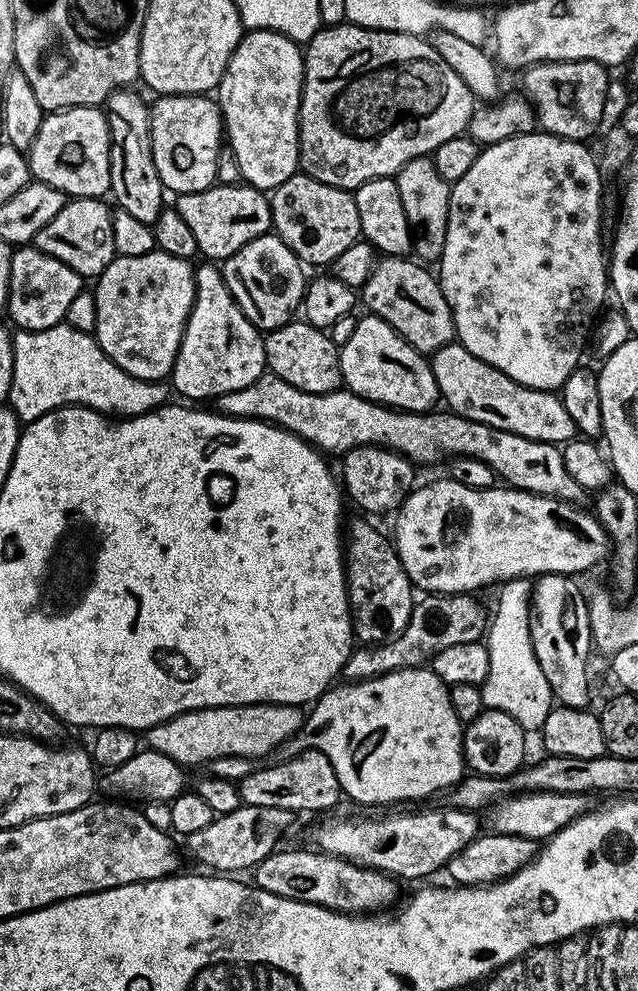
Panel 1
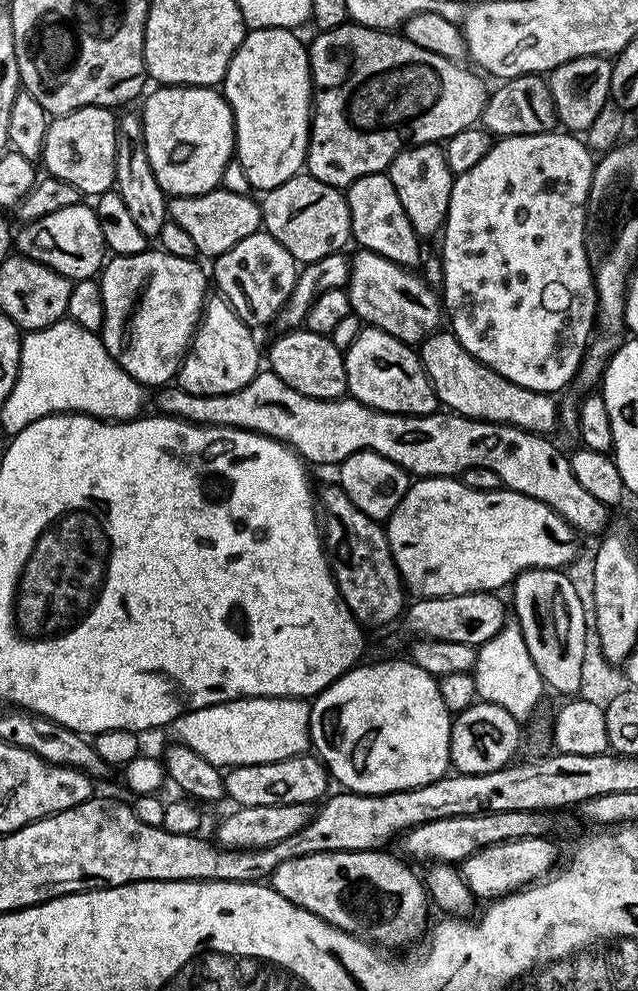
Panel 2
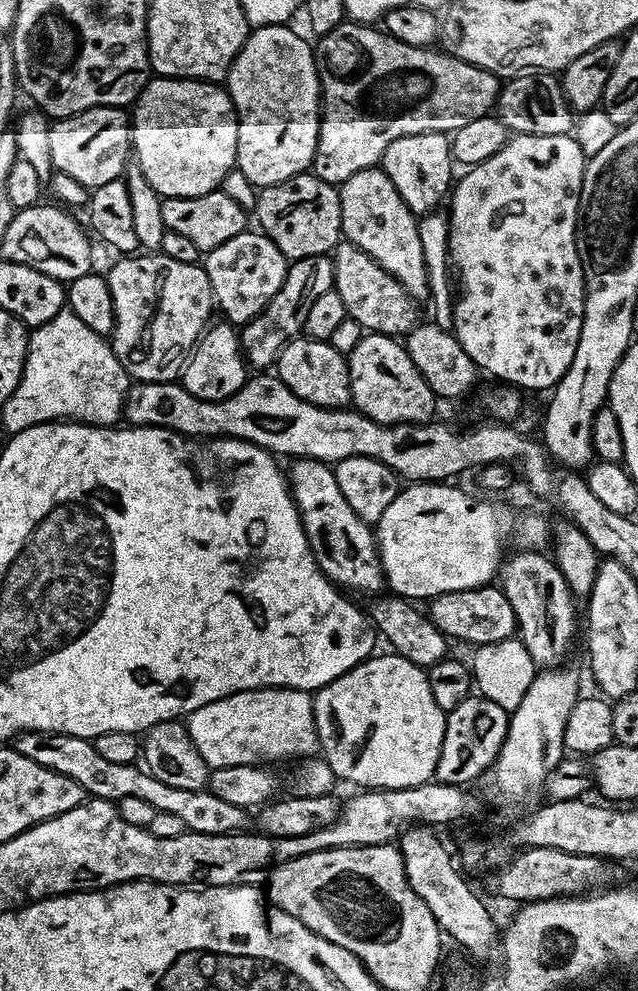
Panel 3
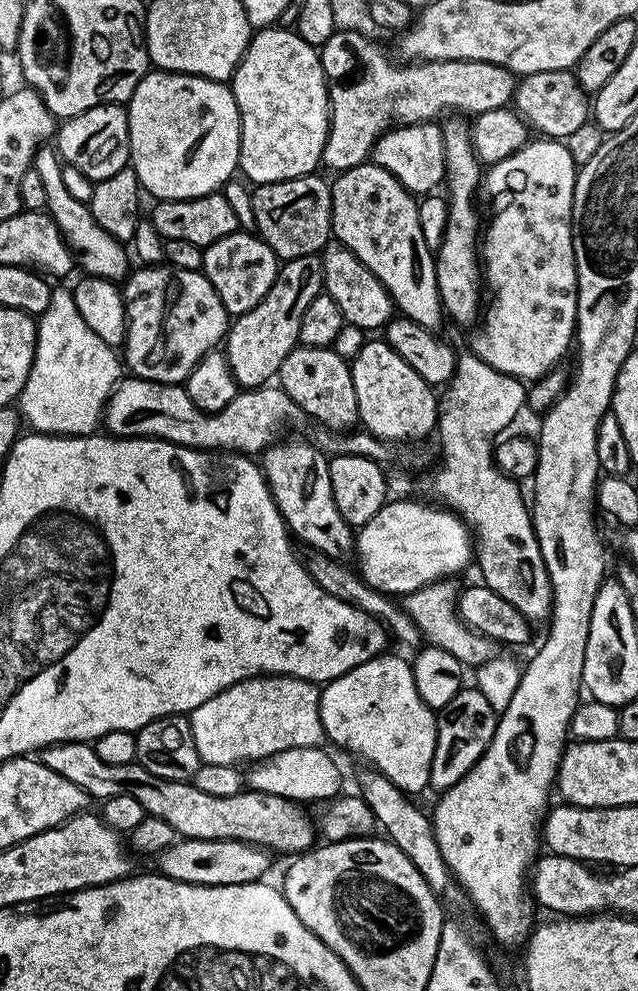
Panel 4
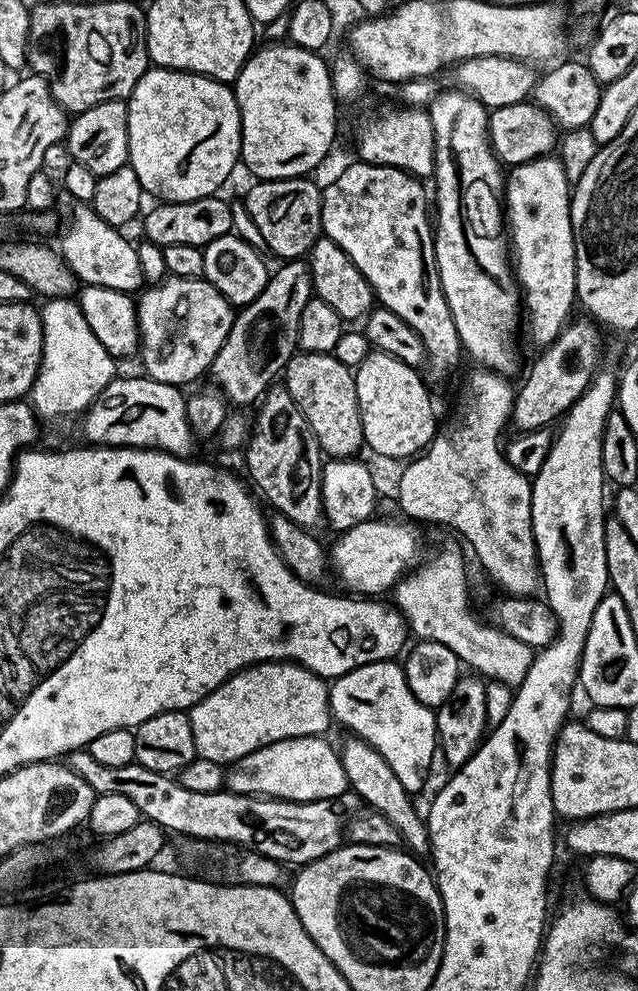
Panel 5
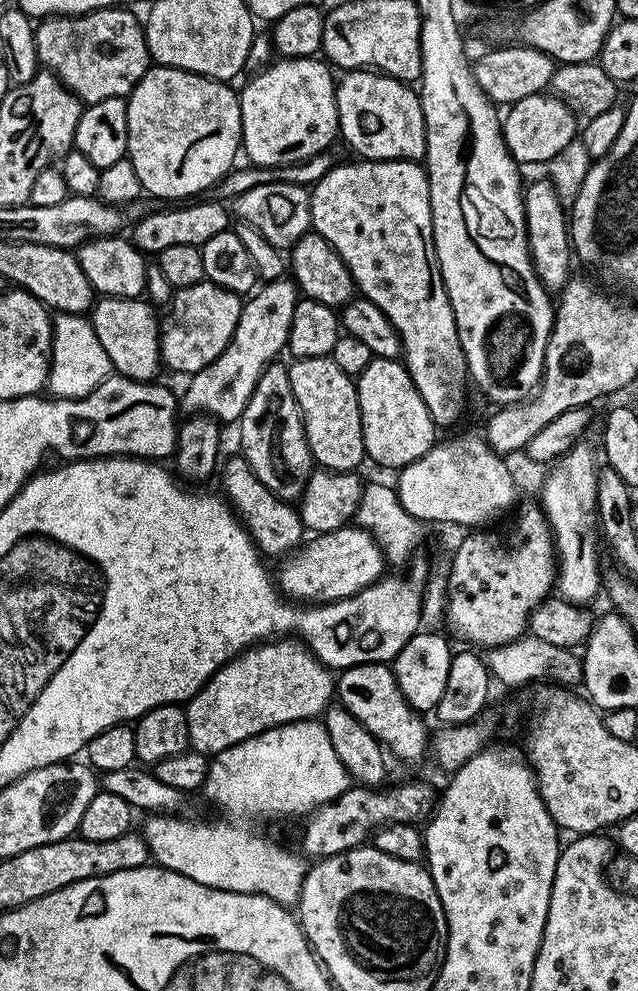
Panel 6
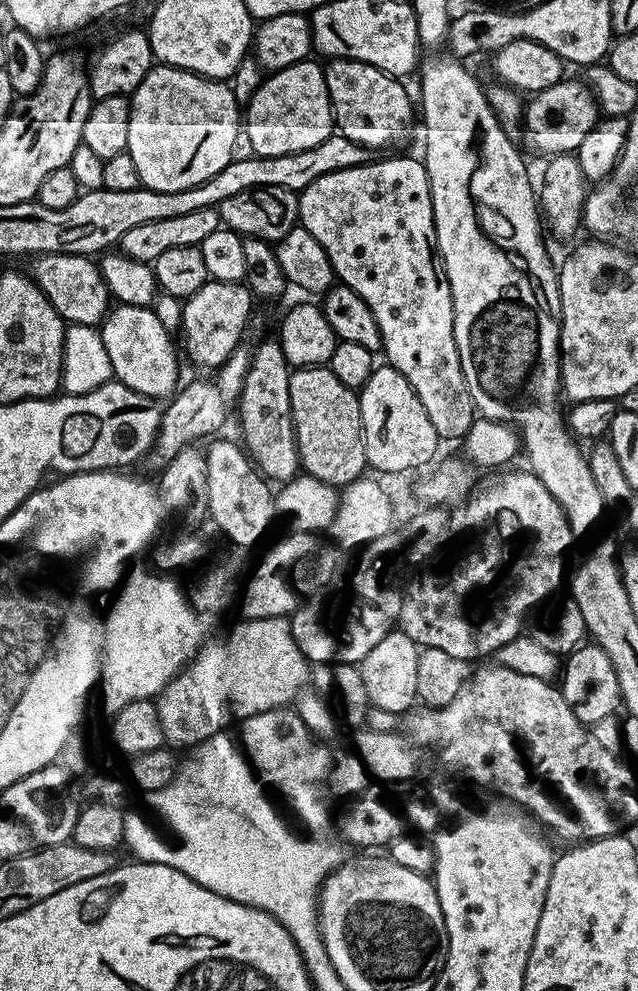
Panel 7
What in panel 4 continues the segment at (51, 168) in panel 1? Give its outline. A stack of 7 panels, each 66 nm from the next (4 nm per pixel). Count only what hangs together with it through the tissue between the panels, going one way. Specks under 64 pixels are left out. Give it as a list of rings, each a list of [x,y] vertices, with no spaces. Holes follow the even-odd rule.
[[[99,104],[77,116],[69,116],[54,133],[54,148],[64,164],[82,170],[94,182],[129,167],[128,114],[119,104]]]

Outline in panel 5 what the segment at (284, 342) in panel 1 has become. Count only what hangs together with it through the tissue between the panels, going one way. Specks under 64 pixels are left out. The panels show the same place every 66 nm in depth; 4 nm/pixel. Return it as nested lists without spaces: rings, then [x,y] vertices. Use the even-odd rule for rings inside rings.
[[[297,351],[283,370],[282,383],[290,398],[294,398],[296,409],[306,418],[325,457],[346,460],[365,447],[358,406],[358,381],[353,369],[342,366],[330,352]]]

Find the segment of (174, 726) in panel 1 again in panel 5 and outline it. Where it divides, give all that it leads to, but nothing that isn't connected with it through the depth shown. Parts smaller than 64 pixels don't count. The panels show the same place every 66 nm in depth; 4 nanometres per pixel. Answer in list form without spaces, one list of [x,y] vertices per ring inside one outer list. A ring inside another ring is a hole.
[[[271,660],[268,664],[254,664],[234,673],[222,686],[218,686],[210,694],[206,694],[188,712],[190,730],[194,730],[194,746],[196,755],[210,762],[218,762],[229,766],[237,760],[243,762],[246,754],[258,750],[262,746],[270,746],[274,742],[282,742],[286,738],[302,738],[303,736],[324,736],[328,724],[333,723],[332,708],[328,704],[329,681],[323,676],[314,674],[301,664],[287,660]]]

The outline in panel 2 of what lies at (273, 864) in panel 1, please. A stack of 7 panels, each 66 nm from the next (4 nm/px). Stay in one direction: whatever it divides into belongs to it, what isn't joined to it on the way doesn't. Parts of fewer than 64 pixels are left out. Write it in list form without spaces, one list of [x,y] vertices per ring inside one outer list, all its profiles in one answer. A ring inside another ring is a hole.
[[[388,850],[319,852],[302,858],[290,858],[290,862],[282,862],[274,869],[270,877],[270,887],[282,894],[282,898],[294,902],[294,906],[310,910],[310,914],[322,918],[338,930],[357,936],[359,940],[384,950],[404,948],[407,944],[414,943],[420,935],[420,939],[425,935],[426,925],[429,923],[430,899],[425,891],[425,881],[419,875],[416,877],[399,855],[391,856],[384,851]]]

